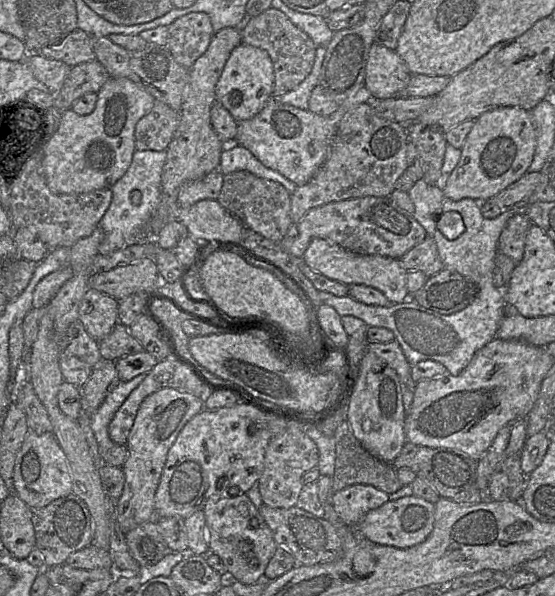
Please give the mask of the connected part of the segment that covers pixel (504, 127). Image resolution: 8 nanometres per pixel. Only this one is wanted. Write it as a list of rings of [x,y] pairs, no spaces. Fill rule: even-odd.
[[[502,106],[482,113],[474,120],[460,149],[460,160],[443,189],[445,198],[454,201],[471,198],[479,202],[492,199],[528,171],[535,148],[536,128],[530,111]]]

